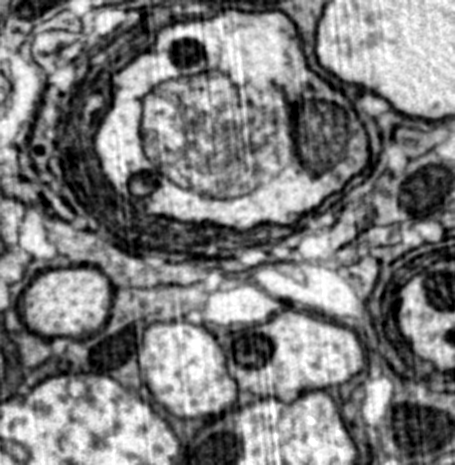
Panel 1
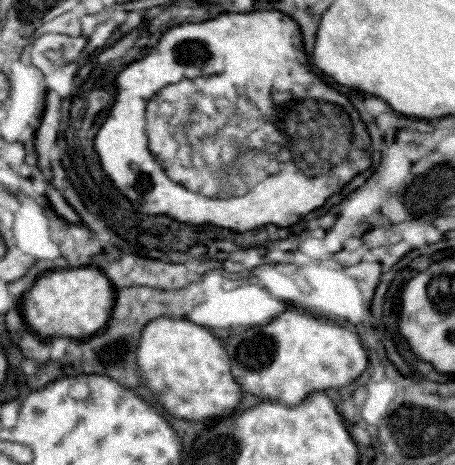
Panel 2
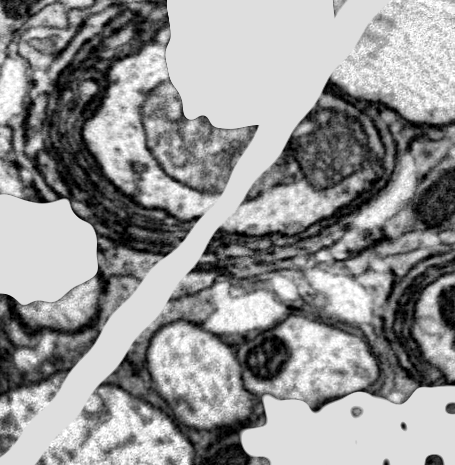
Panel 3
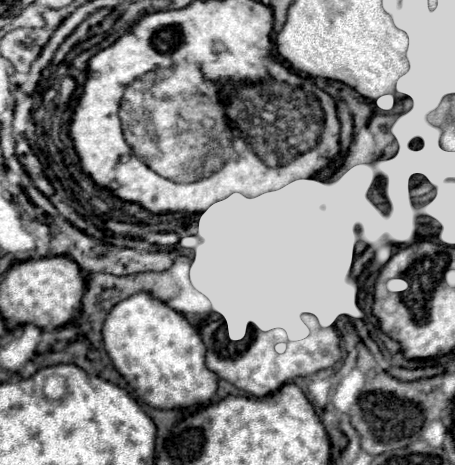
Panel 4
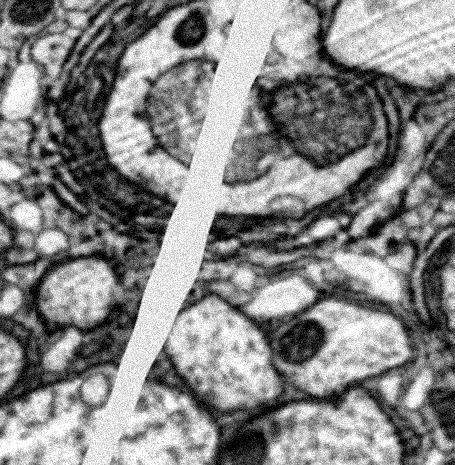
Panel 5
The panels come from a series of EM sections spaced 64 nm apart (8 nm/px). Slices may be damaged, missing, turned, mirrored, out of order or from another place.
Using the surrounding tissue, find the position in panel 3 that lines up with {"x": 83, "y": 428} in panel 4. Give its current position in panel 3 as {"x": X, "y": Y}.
{"x": 125, "y": 451}

